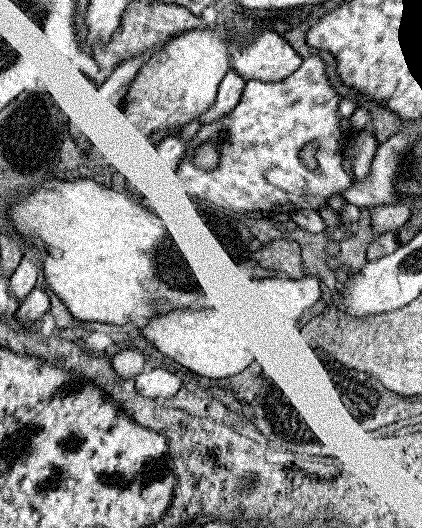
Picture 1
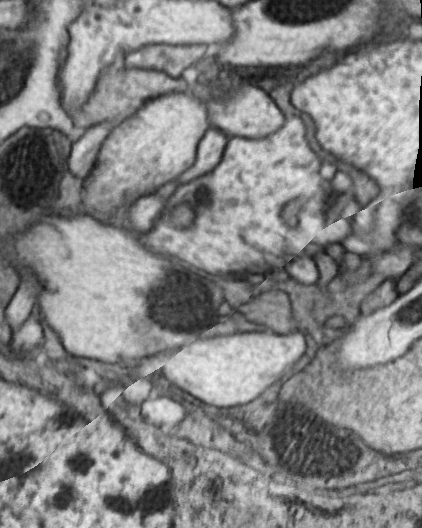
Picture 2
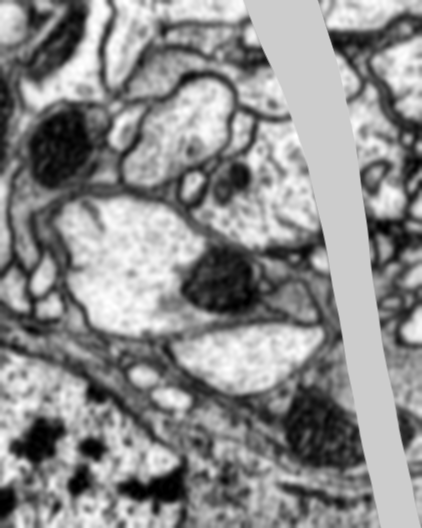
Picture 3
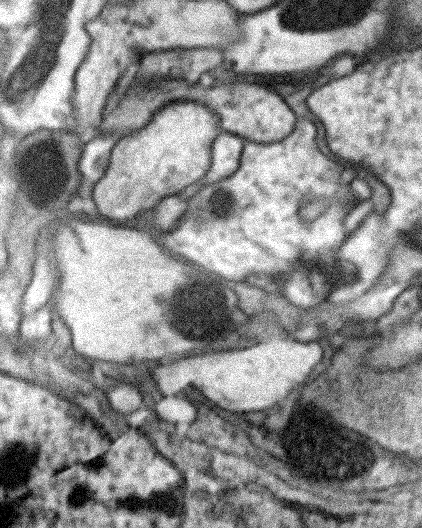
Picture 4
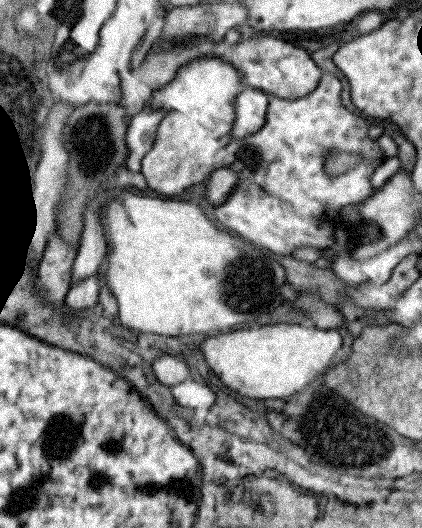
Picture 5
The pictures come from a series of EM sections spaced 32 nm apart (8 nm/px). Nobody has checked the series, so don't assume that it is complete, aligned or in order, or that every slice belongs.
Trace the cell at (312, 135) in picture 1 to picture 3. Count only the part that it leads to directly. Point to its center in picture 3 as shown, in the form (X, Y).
(268, 171)

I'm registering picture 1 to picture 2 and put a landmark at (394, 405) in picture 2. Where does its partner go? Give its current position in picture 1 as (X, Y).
(412, 346)

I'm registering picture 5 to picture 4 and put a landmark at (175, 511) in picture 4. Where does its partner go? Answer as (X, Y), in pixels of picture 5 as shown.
(193, 497)

